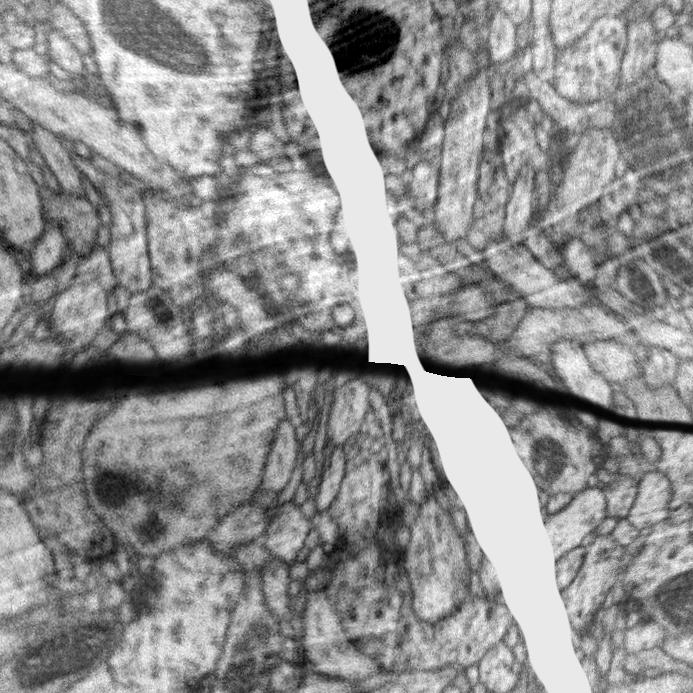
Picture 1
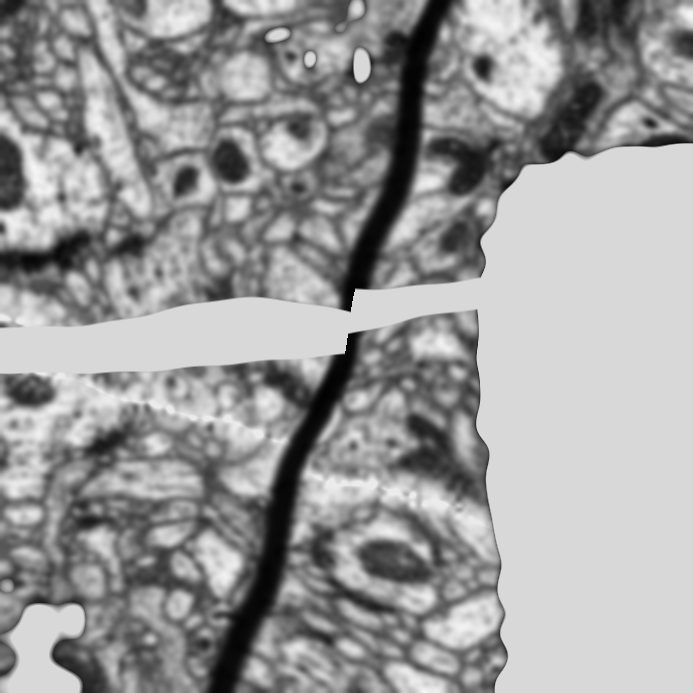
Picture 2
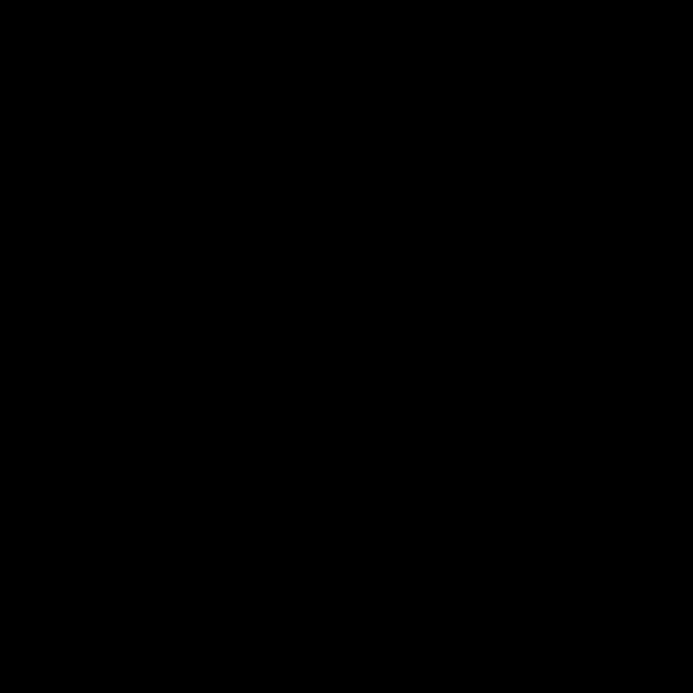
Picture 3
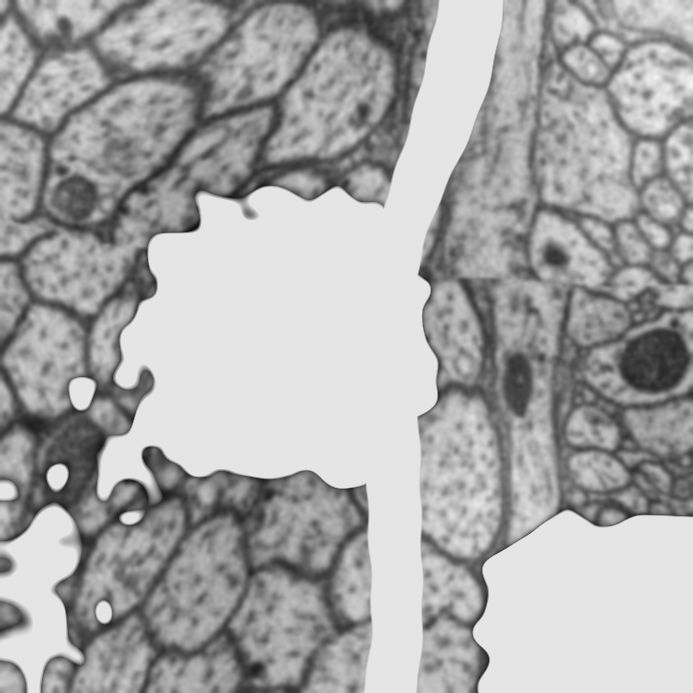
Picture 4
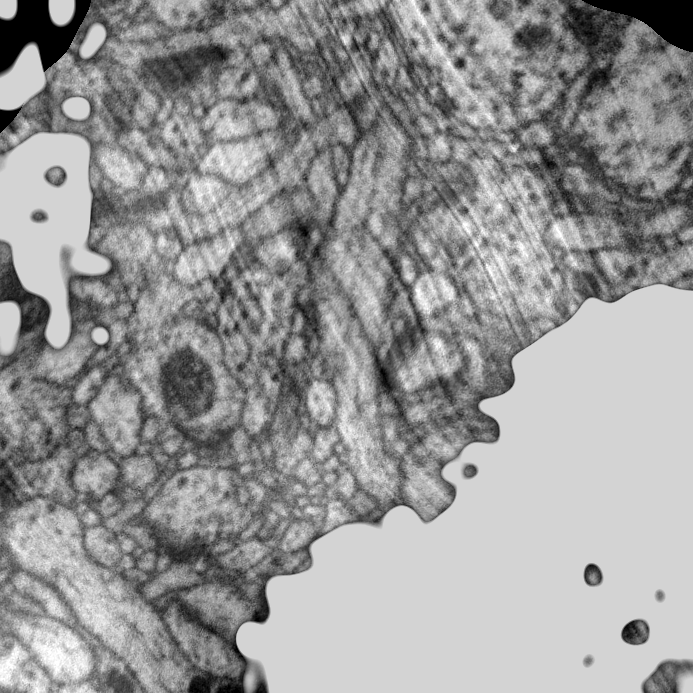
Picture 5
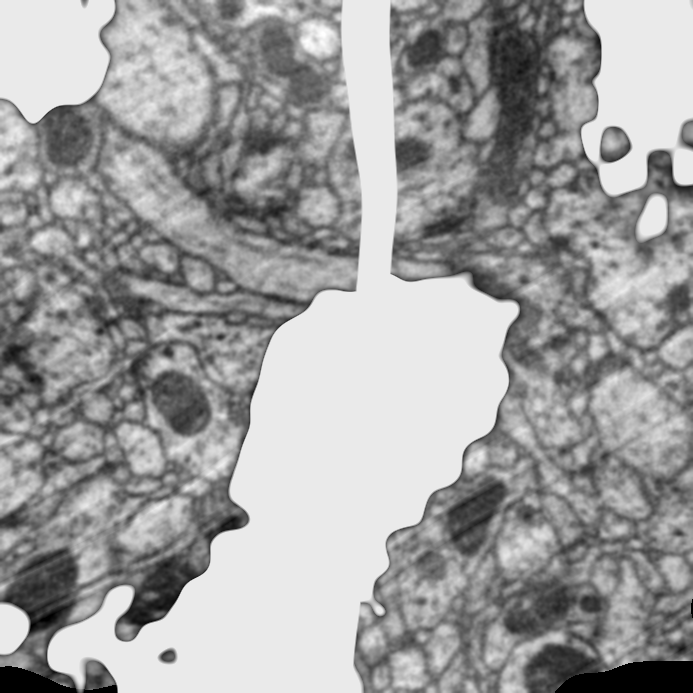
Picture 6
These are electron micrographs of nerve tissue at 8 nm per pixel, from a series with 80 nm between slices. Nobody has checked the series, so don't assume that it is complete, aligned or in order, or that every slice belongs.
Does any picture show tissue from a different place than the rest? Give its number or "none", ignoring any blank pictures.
4

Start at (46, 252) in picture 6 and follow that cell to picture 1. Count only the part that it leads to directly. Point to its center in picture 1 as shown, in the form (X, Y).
(328, 653)

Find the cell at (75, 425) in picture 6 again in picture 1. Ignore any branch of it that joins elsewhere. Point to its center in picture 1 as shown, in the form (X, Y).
(564, 572)

